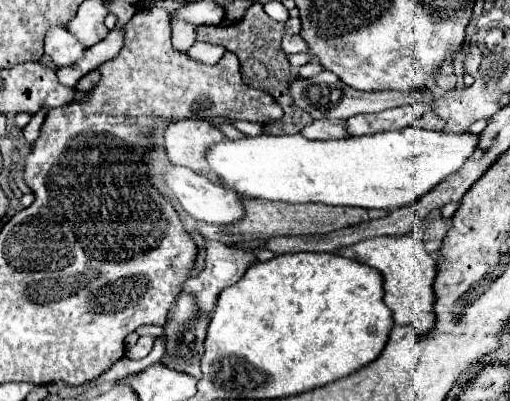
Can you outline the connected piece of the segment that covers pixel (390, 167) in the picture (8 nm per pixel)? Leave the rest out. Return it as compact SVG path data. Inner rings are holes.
M417 126L379 132L363 138L345 140L307 140L301 134L293 136L255 136L243 140L217 142L207 150L207 162L219 174L223 184L247 198L283 200L283 202L323 202L329 206L359 206L359 208L403 208L425 196L437 182L461 170L465 160L475 152L479 136L431 132Z

